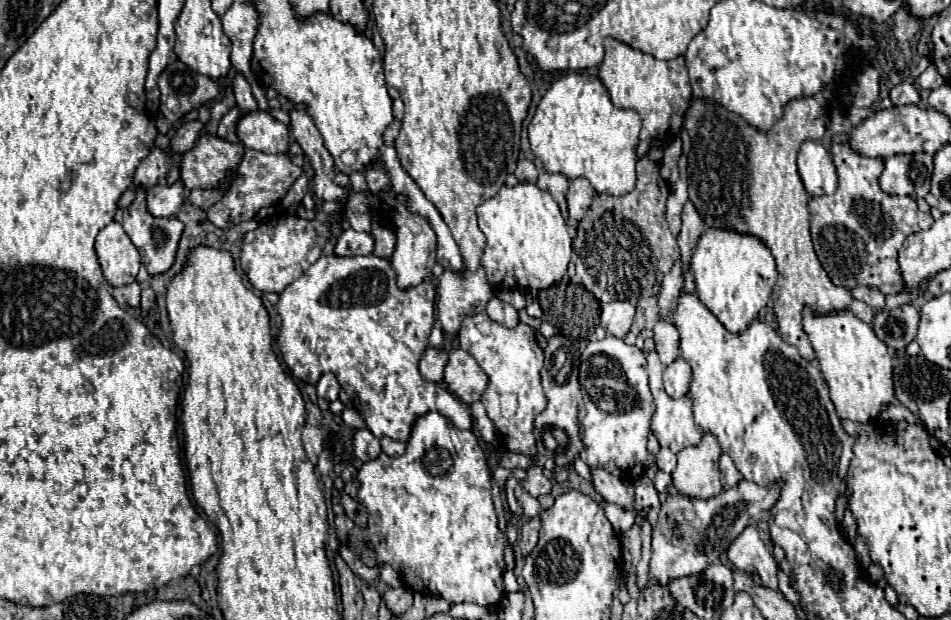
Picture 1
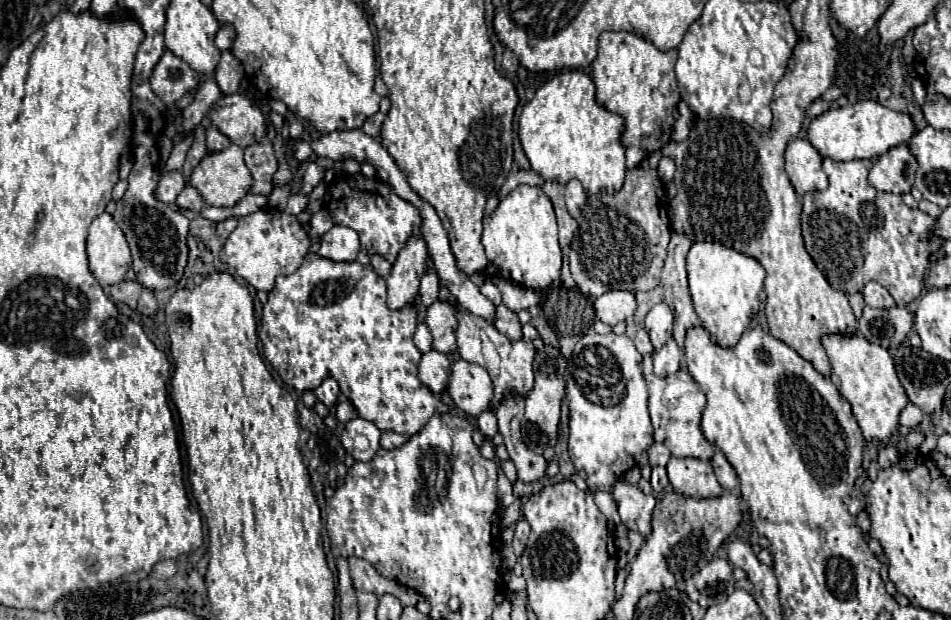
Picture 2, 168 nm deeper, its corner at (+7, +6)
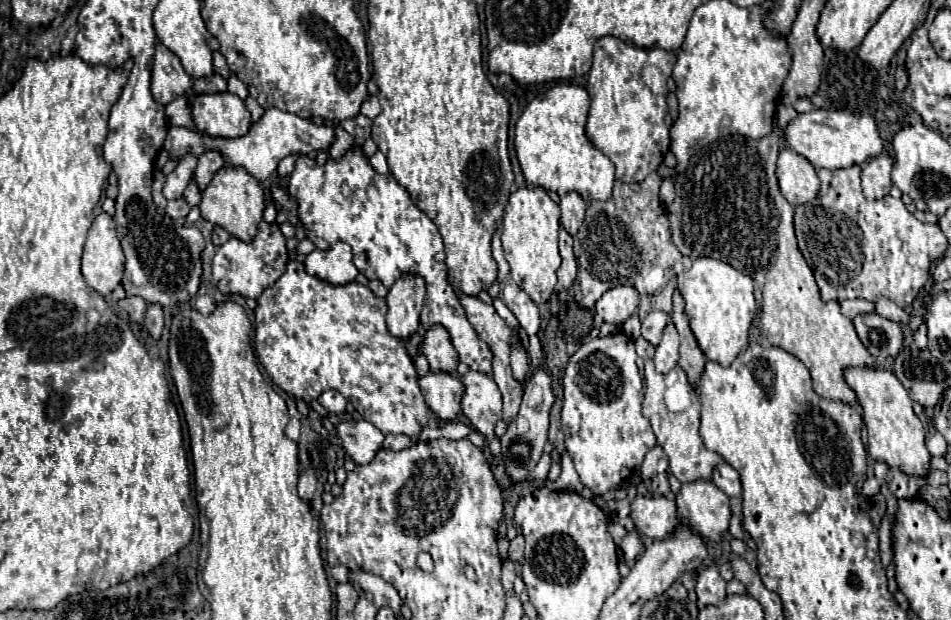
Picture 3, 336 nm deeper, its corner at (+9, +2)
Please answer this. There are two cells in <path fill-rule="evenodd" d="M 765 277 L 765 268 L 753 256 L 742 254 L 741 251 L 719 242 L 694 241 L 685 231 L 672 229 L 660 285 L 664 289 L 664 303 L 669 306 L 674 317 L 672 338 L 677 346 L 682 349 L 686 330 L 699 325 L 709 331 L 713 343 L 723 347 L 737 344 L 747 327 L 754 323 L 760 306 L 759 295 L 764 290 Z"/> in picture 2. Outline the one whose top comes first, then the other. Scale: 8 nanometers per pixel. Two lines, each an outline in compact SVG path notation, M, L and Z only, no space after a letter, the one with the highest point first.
M672 229L660 278L660 285L664 289L664 303L669 306L674 317L672 338L681 349L686 330L701 325L701 320L693 307L686 270L686 256L693 242L693 238L685 231Z
M694 241L686 256L686 270L693 307L701 320L701 325L709 331L713 343L723 347L732 347L741 339L741 335L754 323L754 317L760 306L759 295L764 290L765 268L753 256L729 248L719 242Z

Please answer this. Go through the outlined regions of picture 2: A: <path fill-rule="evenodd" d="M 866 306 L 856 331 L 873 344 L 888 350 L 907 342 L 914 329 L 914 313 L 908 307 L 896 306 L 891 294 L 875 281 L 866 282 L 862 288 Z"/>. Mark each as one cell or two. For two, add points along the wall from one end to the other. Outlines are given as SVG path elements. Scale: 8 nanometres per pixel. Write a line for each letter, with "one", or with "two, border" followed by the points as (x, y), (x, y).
A: two, border (895, 304), (893, 307), (866, 305)

